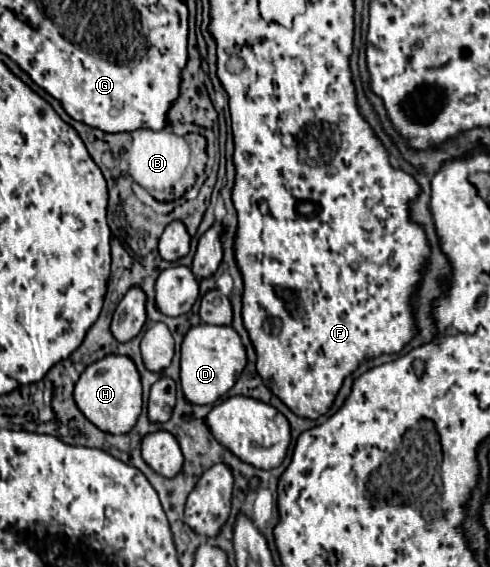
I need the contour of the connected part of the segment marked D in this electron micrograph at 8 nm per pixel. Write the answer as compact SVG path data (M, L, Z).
M193 326L181 346L181 388L189 402L193 404L213 404L237 382L243 368L247 366L247 352L241 336L233 326Z

